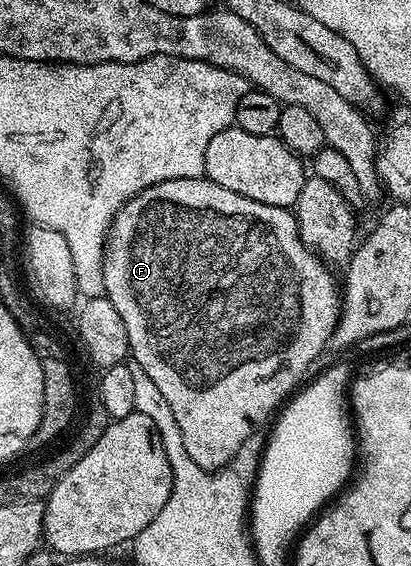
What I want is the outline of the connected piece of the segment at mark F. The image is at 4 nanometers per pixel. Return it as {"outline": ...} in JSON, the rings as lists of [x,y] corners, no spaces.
{"outline":[[[206,176],[154,184],[135,194],[114,216],[108,229],[108,239],[104,242],[104,294],[110,304],[118,308],[122,324],[126,324],[131,361],[140,366],[150,380],[154,380],[155,386],[162,391],[162,397],[170,403],[170,412],[174,412],[174,420],[178,420],[178,432],[182,432],[182,444],[186,444],[186,452],[190,452],[194,464],[203,470],[215,472],[225,469],[231,463],[228,461],[247,444],[248,437],[268,417],[271,419],[285,399],[301,385],[300,377],[315,364],[316,357],[324,349],[329,349],[336,321],[340,319],[342,290],[338,278],[331,274],[333,271],[326,269],[321,259],[300,239],[300,229],[291,209],[258,204],[246,196],[238,196],[238,192],[230,192],[230,188],[222,188],[222,184],[214,184]]]}

